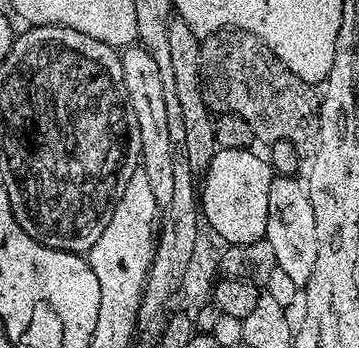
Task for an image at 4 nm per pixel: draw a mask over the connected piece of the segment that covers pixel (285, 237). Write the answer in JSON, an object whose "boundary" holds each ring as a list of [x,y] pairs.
{"boundary":[[[276,176],[268,194],[270,207],[268,209],[266,238],[273,245],[278,264],[278,270],[285,273],[288,279],[298,287],[307,283],[305,271],[313,271],[319,249],[315,217],[311,209],[308,192],[299,182],[289,178]]]}

